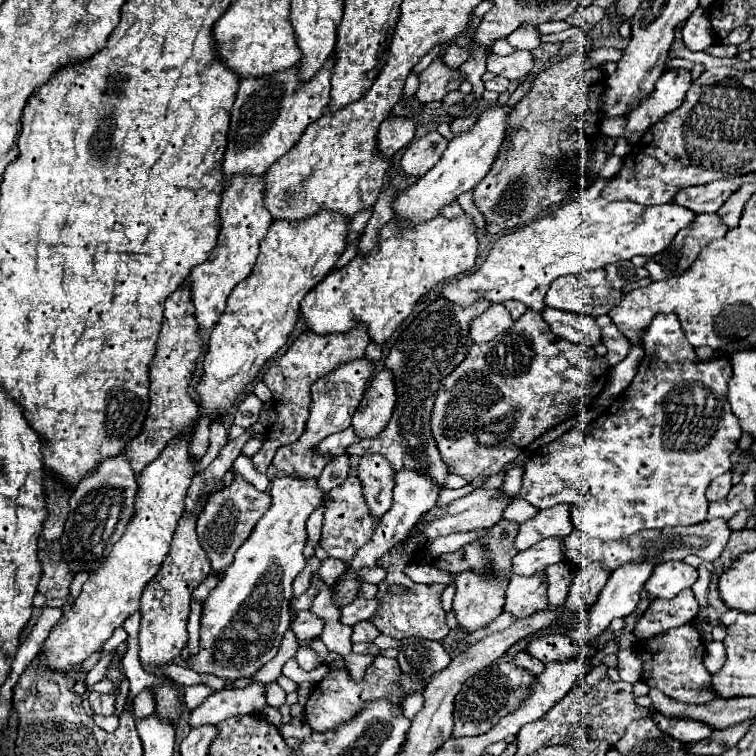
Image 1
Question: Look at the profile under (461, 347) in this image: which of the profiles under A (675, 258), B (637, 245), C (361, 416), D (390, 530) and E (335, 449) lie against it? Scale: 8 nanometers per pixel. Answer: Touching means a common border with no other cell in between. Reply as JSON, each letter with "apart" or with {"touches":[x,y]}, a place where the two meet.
{"A":"apart","B":{"touches":[467,305]},"C":{"touches":[393,406]},"D":{"touches":[422,473]},"E":{"touches":[350,444]}}

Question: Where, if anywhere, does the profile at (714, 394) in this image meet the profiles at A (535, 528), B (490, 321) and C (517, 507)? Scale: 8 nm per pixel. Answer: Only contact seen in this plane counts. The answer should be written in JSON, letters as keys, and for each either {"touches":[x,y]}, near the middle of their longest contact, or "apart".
{"A":{"touches":[569,511]},"B":"apart","C":{"touches":[528,502]}}

